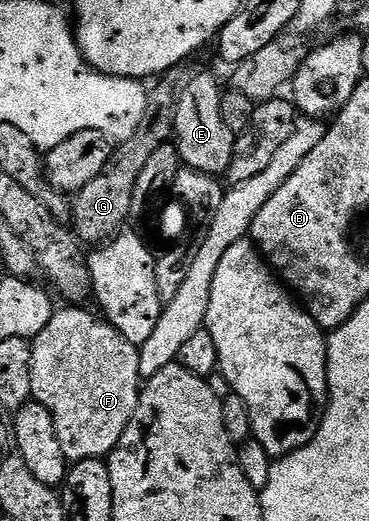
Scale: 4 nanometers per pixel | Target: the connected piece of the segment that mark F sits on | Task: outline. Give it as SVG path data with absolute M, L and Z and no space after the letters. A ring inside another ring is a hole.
M77 305L66 306L66 311L54 310L47 329L31 341L31 389L33 399L42 403L55 421L59 445L63 445L66 460L101 459L114 451L123 437L131 417L141 400L143 376L139 367L141 356L138 344L127 341L104 318L92 315Z

